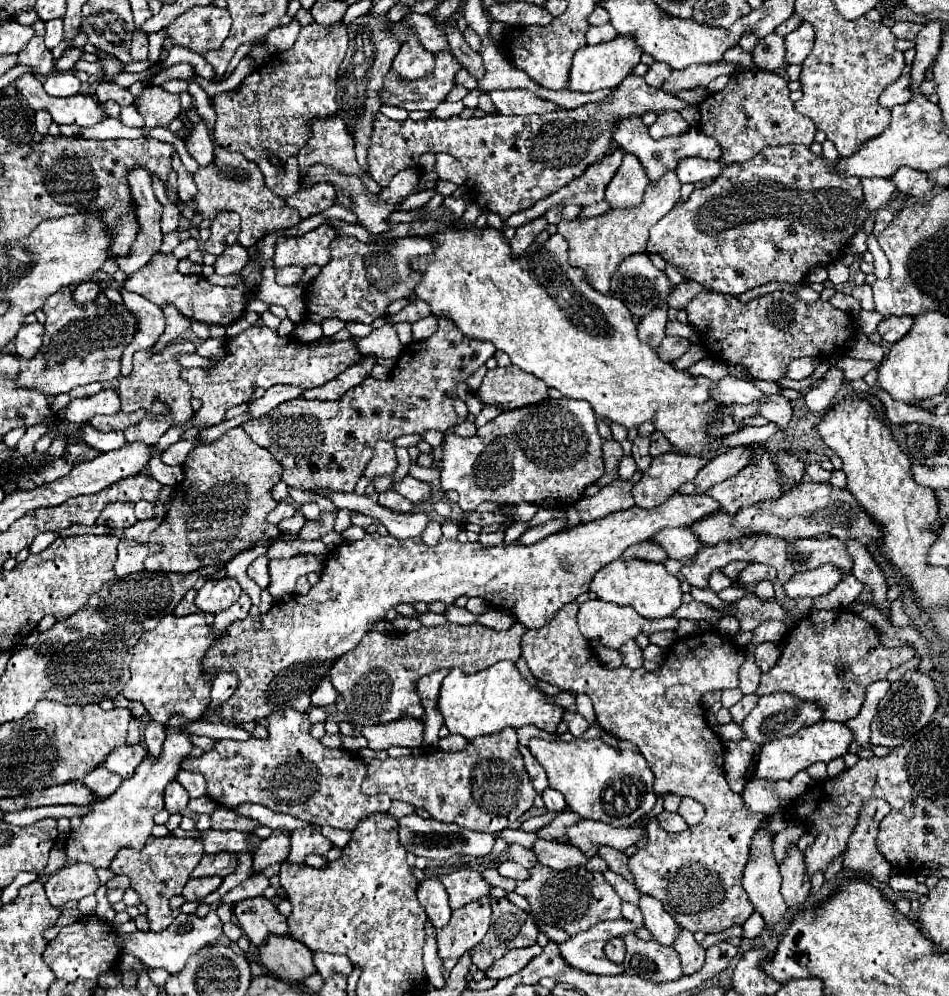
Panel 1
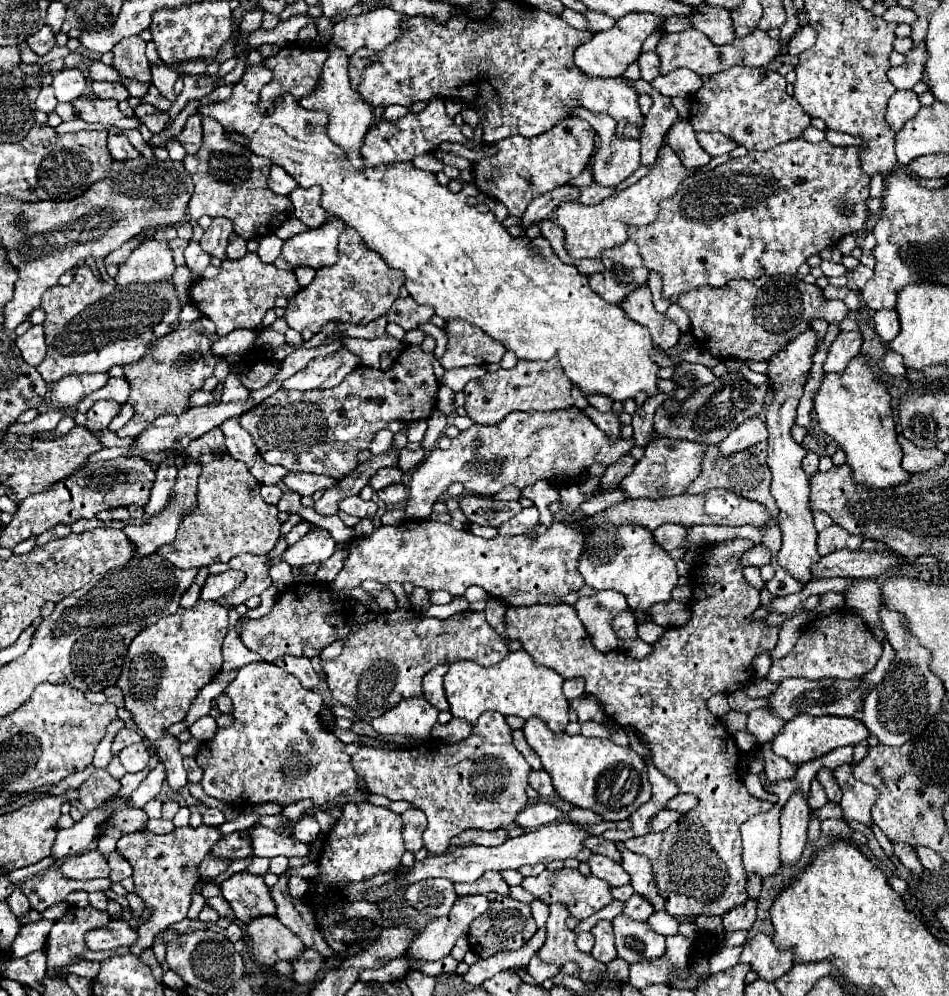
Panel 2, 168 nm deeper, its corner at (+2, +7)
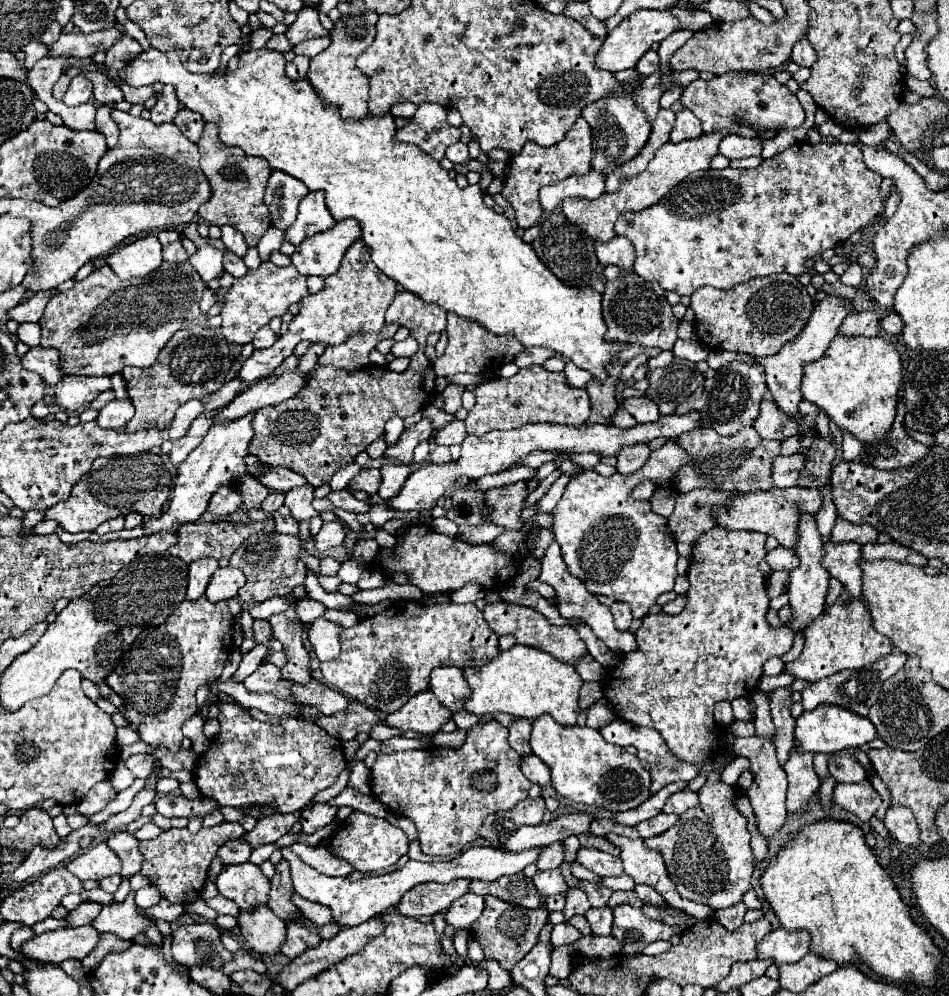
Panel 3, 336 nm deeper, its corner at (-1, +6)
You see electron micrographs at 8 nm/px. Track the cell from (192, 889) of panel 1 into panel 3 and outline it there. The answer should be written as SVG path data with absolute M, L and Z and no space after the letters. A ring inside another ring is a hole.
M236 839L236 841L228 841L226 845L222 845L218 849L218 857L222 859L224 865L238 865L238 863L246 863L252 855L252 847L242 841L242 839Z

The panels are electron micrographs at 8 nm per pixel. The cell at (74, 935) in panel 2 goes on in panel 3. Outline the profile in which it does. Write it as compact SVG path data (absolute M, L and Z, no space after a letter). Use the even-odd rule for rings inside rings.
M84 902L66 915L70 927L88 925L96 915L99 915L102 905L98 902Z

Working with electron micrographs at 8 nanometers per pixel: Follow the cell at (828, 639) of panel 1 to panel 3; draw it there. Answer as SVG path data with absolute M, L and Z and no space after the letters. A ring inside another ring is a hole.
M846 587L842 589L842 595L836 599L836 603L826 607L824 613L806 627L804 637L806 637L806 643L798 661L794 661L792 665L788 663L786 671L798 679L806 679L812 683L828 675L834 675L842 669L860 669L864 665L870 665L886 657L894 649L892 641L880 635L872 627L872 617L868 607L862 601L854 599Z

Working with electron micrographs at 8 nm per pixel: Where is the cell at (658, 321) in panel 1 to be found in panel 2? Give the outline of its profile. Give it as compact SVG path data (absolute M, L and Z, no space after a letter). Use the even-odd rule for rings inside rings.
M799 136L795 140L779 144L771 150L765 150L765 152L749 152L743 158L731 158L729 162L725 162L725 164L713 168L713 170L707 170L705 174L689 176L687 180L683 180L677 194L661 204L661 212L659 212L657 220L649 226L643 226L643 228L631 228L629 236L631 236L631 240L637 242L637 246L641 250L641 256L645 260L645 266L649 270L655 270L655 272L661 274L661 278L663 278L663 292L661 292L663 298L671 298L671 296L685 294L685 292L695 290L695 288L705 286L705 284L725 286L729 280L737 280L737 278L755 280L755 278L761 278L765 274L795 274L797 268L801 264L805 264L809 256L819 254L821 250L825 250L829 246L835 246L845 234L853 234L853 232L863 228L863 224L867 220L867 198L869 198L869 176L861 172L857 146L839 148L839 146L831 146L825 140L819 142L819 144L813 144L813 142L803 140L803 136Z

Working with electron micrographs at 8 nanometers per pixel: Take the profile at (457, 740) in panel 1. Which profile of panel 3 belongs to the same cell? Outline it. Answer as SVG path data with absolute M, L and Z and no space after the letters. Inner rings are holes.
M462 709L462 711L458 711L458 713L454 713L454 723L460 727L460 729L464 729L464 731L468 731L472 725L476 725L478 721L480 721L480 717L478 715L474 715L474 713L468 713L466 709Z

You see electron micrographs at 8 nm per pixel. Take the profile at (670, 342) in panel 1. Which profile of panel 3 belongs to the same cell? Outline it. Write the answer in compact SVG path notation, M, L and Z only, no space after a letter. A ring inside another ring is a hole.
M608 265L604 275L606 291L602 295L602 317L608 327L604 339L672 349L678 339L678 319L672 315L672 305L666 301L666 291L656 281L644 281L640 275L614 265Z

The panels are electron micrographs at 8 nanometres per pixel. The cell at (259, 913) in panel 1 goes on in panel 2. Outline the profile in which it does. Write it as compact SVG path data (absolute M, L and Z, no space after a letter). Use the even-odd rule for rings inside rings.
M249 872L233 874L221 884L223 898L231 904L237 920L249 924L261 916L275 916L275 904L261 876Z

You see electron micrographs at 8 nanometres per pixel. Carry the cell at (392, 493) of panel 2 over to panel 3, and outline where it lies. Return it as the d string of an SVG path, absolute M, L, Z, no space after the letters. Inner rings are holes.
M388 461L380 467L380 473L382 473L382 483L380 483L378 495L380 495L380 499L386 501L402 489L402 485L408 479L408 475L412 473L412 469L400 461L396 461L396 463Z

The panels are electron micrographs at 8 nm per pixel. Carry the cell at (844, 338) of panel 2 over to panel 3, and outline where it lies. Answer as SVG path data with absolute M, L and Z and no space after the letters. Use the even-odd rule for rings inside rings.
M860 311L860 313L850 313L844 323L840 325L840 335L846 337L874 337L878 335L878 315L874 311Z

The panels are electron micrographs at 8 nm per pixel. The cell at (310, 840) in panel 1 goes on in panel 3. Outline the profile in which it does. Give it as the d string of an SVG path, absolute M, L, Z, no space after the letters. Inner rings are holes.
M310 801L304 809L302 809L302 831L304 833L314 833L318 831L320 827L328 825L334 821L338 813L338 807L332 807L328 803L316 803L316 801Z

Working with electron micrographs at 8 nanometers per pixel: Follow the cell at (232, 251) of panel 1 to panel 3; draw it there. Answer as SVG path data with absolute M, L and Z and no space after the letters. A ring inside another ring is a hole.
M222 225L220 229L222 229L222 241L224 241L226 249L228 249L228 251L232 251L232 253L236 253L238 257L244 257L244 253L246 253L248 245L246 245L246 241L244 241L242 233L240 233L238 229L230 227L230 225Z

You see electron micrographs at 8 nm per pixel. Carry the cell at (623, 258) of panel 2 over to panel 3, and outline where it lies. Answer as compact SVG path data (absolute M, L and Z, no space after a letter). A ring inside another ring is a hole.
M614 237L608 243L596 243L596 255L602 265L620 265L632 269L634 247L626 237Z

